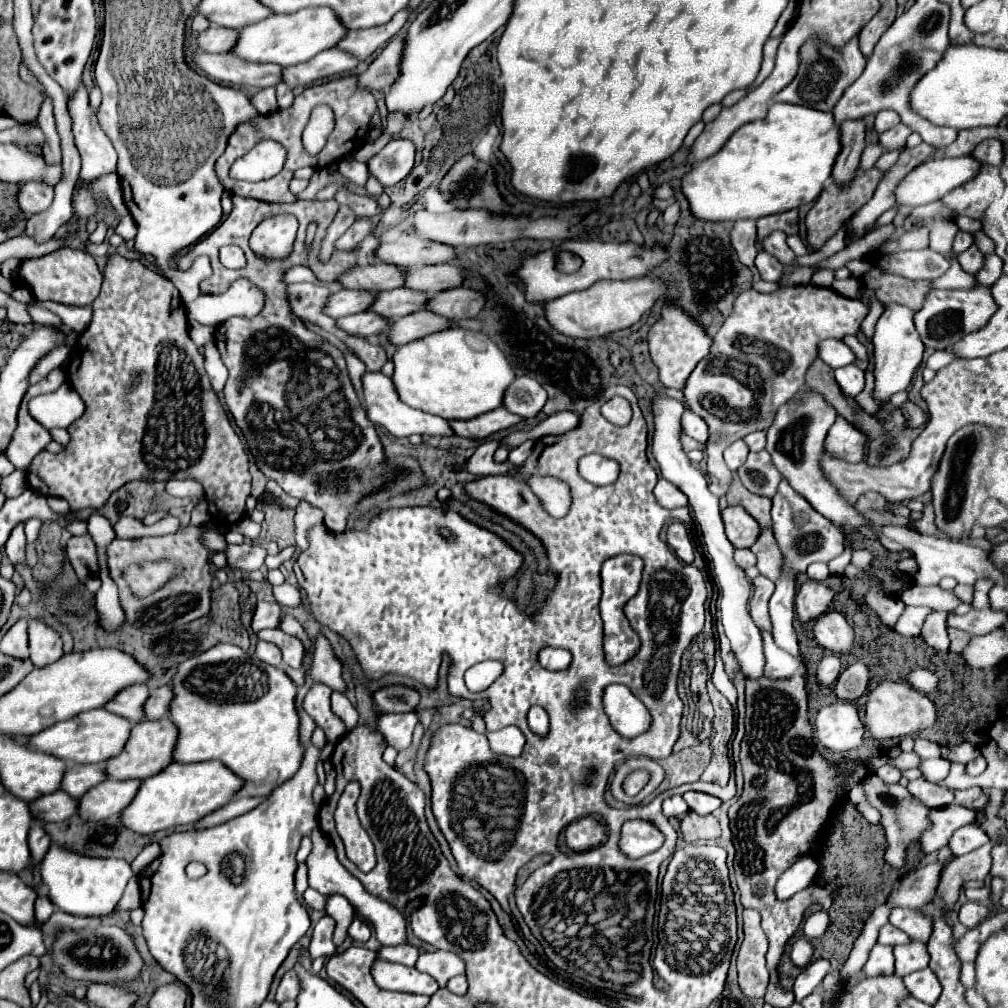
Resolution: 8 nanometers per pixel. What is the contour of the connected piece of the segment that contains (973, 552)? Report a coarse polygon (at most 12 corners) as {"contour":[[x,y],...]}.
{"contour":[[872,526],[884,548],[908,550],[918,584],[1004,582],[988,552],[908,526]]}

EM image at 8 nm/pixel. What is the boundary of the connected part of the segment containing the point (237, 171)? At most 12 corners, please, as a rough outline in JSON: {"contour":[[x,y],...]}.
{"contour":[[262,140],[232,178],[260,182],[284,168],[286,148]]}

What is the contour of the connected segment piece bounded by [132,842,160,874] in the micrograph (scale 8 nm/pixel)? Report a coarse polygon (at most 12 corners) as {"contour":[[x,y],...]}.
{"contour":[[152,842],[134,858],[132,870],[140,874],[156,856],[158,842]]}

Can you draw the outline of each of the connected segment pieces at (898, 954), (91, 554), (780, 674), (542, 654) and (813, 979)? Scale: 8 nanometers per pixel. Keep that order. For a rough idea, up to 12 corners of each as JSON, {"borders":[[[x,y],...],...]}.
{"borders":[[[920,940],[894,948],[896,974],[928,968],[926,944]],[[88,534],[72,536],[64,548],[76,576],[98,572]],[[762,632],[766,668],[764,676],[788,680],[799,669],[792,654],[772,642]],[[546,646],[538,662],[546,670],[564,670],[572,654],[564,648]],[[818,960],[798,974],[796,1000],[820,986],[830,972],[830,962]]]}

